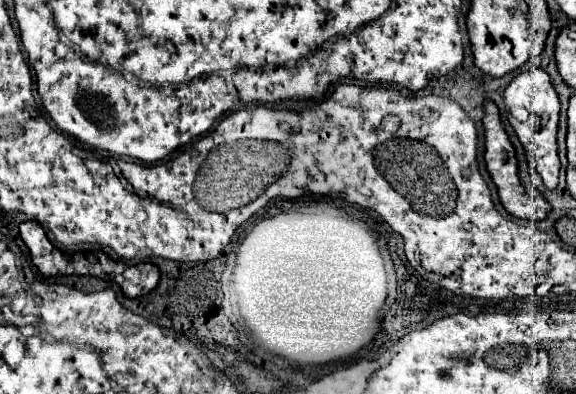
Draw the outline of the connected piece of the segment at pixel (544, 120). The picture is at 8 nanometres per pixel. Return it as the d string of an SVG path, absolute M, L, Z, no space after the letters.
M526 70L522 74L518 74L508 88L504 90L504 104L506 108L514 108L514 106L524 106L530 112L528 122L518 122L516 118L508 118L508 122L512 124L514 132L518 134L518 138L524 138L524 132L530 132L530 140L524 144L526 152L532 156L534 162L534 170L538 172L538 176L542 178L544 186L548 190L554 190L558 186L558 170L560 170L560 160L558 160L558 148L556 148L556 130L558 130L558 112L560 112L560 100L558 94L552 86L550 76L544 70Z

